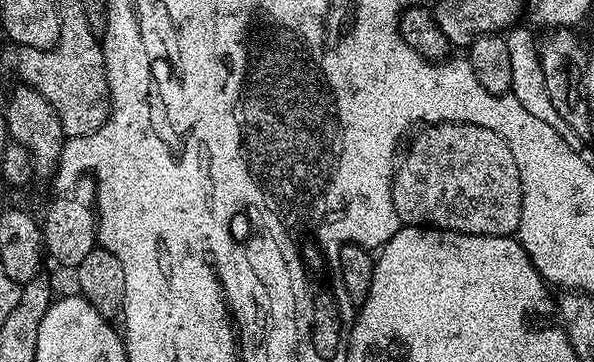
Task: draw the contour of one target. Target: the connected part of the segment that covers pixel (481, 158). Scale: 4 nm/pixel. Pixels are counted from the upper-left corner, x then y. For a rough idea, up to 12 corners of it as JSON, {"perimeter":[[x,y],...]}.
{"perimeter":[[437,122],[395,167],[408,226],[518,231],[523,185],[489,128]]}

